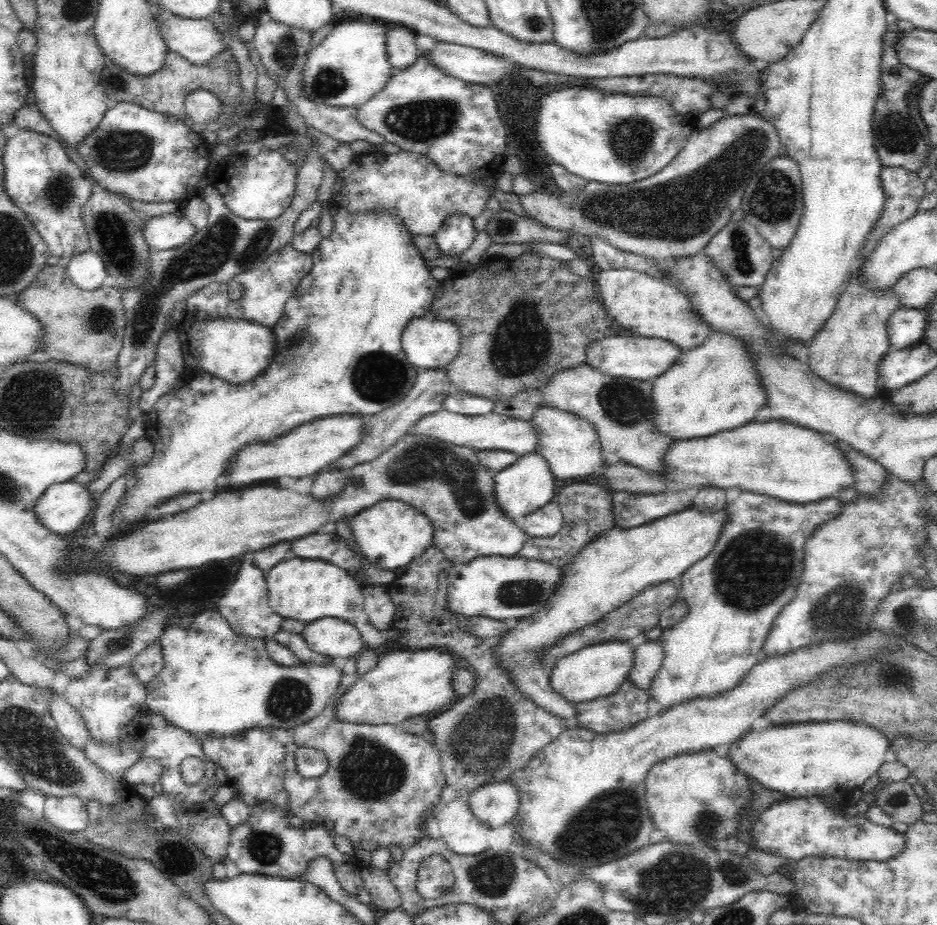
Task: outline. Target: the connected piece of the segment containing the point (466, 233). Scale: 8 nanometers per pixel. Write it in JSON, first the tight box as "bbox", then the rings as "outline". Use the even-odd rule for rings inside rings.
{"bbox":[433,213,476,256],"outline":[[[457,213],[444,219],[443,226],[433,236],[442,256],[457,256],[472,245],[476,234],[474,218]]]}

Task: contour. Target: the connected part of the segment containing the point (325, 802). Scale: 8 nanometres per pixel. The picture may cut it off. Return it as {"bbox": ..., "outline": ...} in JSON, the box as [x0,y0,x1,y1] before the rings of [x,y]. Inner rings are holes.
{"bbox":[283,681,446,853],"outline":[[[343,681],[341,683],[341,685],[339,686],[339,691],[338,691],[337,695],[335,695],[332,698],[332,700],[330,702],[328,702],[328,705],[326,706],[326,708],[324,708],[324,710],[322,710],[321,714],[318,714],[316,717],[312,718],[312,720],[310,720],[308,723],[302,724],[301,726],[296,726],[295,729],[292,730],[293,742],[296,745],[296,748],[297,747],[298,748],[316,748],[316,750],[322,750],[323,754],[325,755],[325,759],[328,758],[328,762],[330,764],[328,764],[328,770],[326,770],[326,772],[324,772],[324,774],[322,774],[322,776],[304,777],[298,771],[297,764],[296,764],[296,756],[295,756],[294,752],[290,752],[287,754],[287,756],[285,757],[285,776],[284,776],[284,780],[283,780],[283,785],[284,785],[284,790],[286,791],[286,794],[288,795],[288,798],[289,798],[289,810],[293,810],[295,816],[299,816],[300,818],[302,818],[302,820],[304,820],[304,822],[306,823],[306,826],[323,825],[324,824],[325,828],[328,829],[334,836],[344,836],[344,837],[348,838],[348,840],[350,840],[351,845],[356,849],[367,850],[368,852],[372,853],[372,852],[374,852],[374,850],[378,850],[378,848],[390,848],[391,846],[399,846],[405,853],[407,850],[410,850],[412,848],[412,846],[414,846],[416,843],[420,842],[420,840],[424,840],[425,838],[428,838],[427,831],[425,830],[427,828],[426,824],[428,824],[428,822],[431,822],[434,819],[435,808],[440,804],[444,804],[442,802],[441,796],[442,796],[444,787],[446,787],[446,786],[445,786],[444,775],[441,772],[439,750],[436,748],[436,745],[434,745],[432,740],[426,741],[423,737],[420,737],[419,735],[409,734],[407,731],[404,731],[400,725],[372,726],[372,725],[349,724],[348,722],[333,722],[333,718],[335,718],[335,709],[336,709],[337,703],[339,702],[339,699],[343,696],[345,690],[348,687],[348,684],[352,684],[352,682],[346,683],[345,681]]]}

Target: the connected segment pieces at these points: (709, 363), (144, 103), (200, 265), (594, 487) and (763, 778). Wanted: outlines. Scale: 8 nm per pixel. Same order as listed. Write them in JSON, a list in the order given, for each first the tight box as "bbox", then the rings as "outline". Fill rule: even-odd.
[{"bbox":[652,331,766,441],"outline":[[[712,331],[697,348],[684,351],[682,358],[652,382],[652,427],[676,441],[711,437],[713,434],[732,430],[733,427],[752,423],[754,414],[766,406],[764,387],[747,350],[736,337]]]},{"bbox":[100,47,241,120],"outline":[[[228,47],[214,56],[208,64],[192,64],[183,56],[168,51],[160,70],[147,77],[134,76],[116,66],[104,66],[100,72],[100,85],[104,87],[111,103],[129,102],[145,109],[175,116],[178,120],[186,118],[184,98],[194,91],[208,91],[225,104],[237,104],[241,99],[240,67]]]},{"bbox":[115,135,322,394],"outline":[[[266,135],[264,138],[260,138],[257,142],[242,142],[240,141],[238,145],[234,146],[231,150],[231,154],[235,157],[255,157],[257,156],[263,149],[268,150],[280,150],[282,147],[282,144],[294,144],[294,142],[297,142],[303,150],[307,152],[307,159],[305,160],[305,163],[301,166],[299,171],[297,172],[297,181],[296,181],[296,188],[295,188],[295,195],[292,199],[291,205],[287,208],[286,213],[278,218],[271,221],[251,221],[246,220],[244,218],[238,218],[238,216],[235,216],[234,214],[231,214],[231,210],[228,208],[228,205],[226,205],[221,198],[221,194],[213,187],[213,185],[210,183],[210,181],[204,186],[204,188],[201,189],[201,191],[198,194],[198,198],[202,199],[204,202],[208,203],[209,209],[210,209],[210,216],[208,216],[207,220],[207,226],[202,228],[201,230],[195,230],[195,234],[192,236],[192,238],[189,238],[187,242],[184,242],[182,246],[177,247],[176,249],[172,248],[169,250],[149,250],[148,254],[148,270],[146,270],[147,278],[145,279],[145,282],[142,285],[136,286],[136,287],[129,287],[128,289],[120,289],[121,292],[121,299],[123,302],[123,309],[125,310],[125,319],[126,319],[126,328],[125,328],[125,335],[123,336],[123,348],[120,352],[120,356],[118,358],[117,362],[117,369],[119,370],[119,376],[117,378],[117,381],[115,382],[115,391],[118,394],[126,394],[128,390],[131,390],[132,386],[134,386],[134,382],[140,379],[140,376],[142,376],[142,373],[144,372],[145,368],[148,368],[148,366],[152,366],[155,364],[155,358],[156,358],[156,352],[158,348],[158,343],[160,340],[163,339],[164,334],[166,334],[168,331],[174,331],[169,330],[169,328],[172,326],[172,312],[174,312],[174,308],[176,308],[176,305],[183,300],[186,300],[189,296],[192,296],[198,292],[198,290],[201,290],[204,288],[204,286],[208,286],[212,283],[228,283],[229,281],[233,280],[240,272],[244,272],[246,269],[252,269],[253,267],[256,267],[260,265],[262,261],[268,260],[269,257],[273,253],[276,253],[277,251],[280,251],[284,246],[287,246],[288,244],[292,243],[292,240],[294,240],[295,235],[293,234],[294,226],[296,225],[296,222],[298,222],[298,219],[302,214],[304,214],[304,211],[311,205],[314,204],[317,201],[317,192],[318,187],[320,186],[320,182],[322,182],[322,162],[320,161],[320,153],[316,152],[316,148],[314,146],[310,145],[310,141],[308,139],[303,138],[299,135]]]},{"bbox":[518,480,615,567],"outline":[[[599,480],[580,481],[582,484],[568,484],[558,494],[558,506],[563,512],[563,525],[558,534],[550,538],[527,537],[524,548],[518,556],[528,560],[540,560],[557,567],[564,567],[582,548],[602,532],[615,526],[613,513],[614,493]],[[588,482],[588,484],[584,484]]]},{"bbox":[726,720,890,797],"outline":[[[836,720],[750,730],[744,740],[730,748],[730,756],[726,758],[742,774],[754,778],[768,790],[788,796],[826,797],[860,787],[878,773],[890,756],[884,734],[862,724]]]}]

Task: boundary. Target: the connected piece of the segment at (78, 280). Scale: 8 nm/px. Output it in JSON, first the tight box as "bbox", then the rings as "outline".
{"bbox":[65,251,108,292],"outline":[[[91,251],[74,256],[65,267],[76,287],[88,292],[100,290],[108,277],[104,260]]]}

